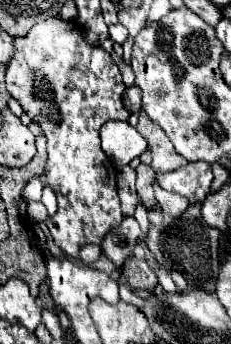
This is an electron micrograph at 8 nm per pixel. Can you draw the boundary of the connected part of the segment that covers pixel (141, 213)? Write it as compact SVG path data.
M139 201L136 211L134 213L135 219L138 221L141 231L143 233L142 239L145 240L145 235L149 229L149 219L148 219L148 212L147 209L142 205L142 202Z

